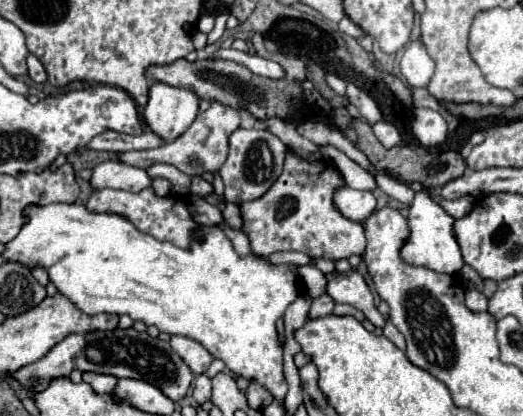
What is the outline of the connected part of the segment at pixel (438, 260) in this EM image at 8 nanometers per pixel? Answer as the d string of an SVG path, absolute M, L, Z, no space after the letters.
M427 191L415 193L415 201L409 207L407 215L407 227L409 227L409 237L405 239L399 255L407 265L413 267L427 267L439 273L447 275L457 275L457 271L463 267L463 257L461 249L457 245L457 239L453 235L453 217L449 217L429 195Z

